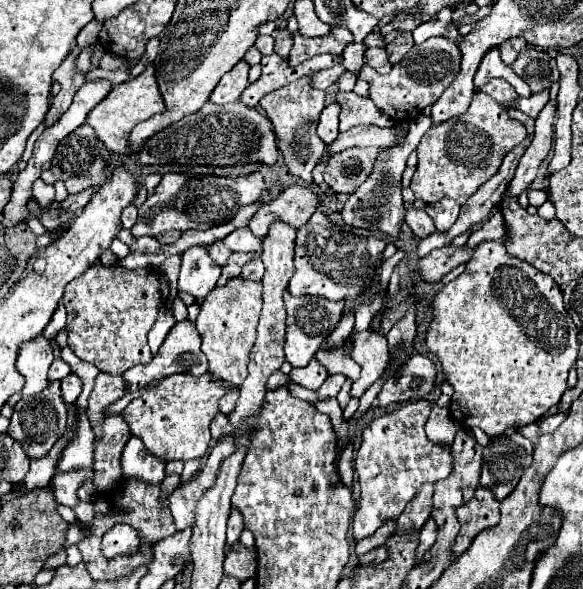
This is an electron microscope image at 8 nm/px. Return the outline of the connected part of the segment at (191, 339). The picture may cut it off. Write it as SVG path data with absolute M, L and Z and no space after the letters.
M185 319L185 321L179 321L175 323L175 327L169 331L167 339L163 341L159 353L151 359L151 363L147 365L137 365L137 367L131 367L129 371L123 373L125 381L129 383L129 389L127 393L133 393L133 391L139 391L141 387L153 383L153 381L159 381L163 377L169 377L173 373L191 373L191 375L203 375L207 369L207 359L201 351L201 337L199 337L199 331L195 327L193 321Z

